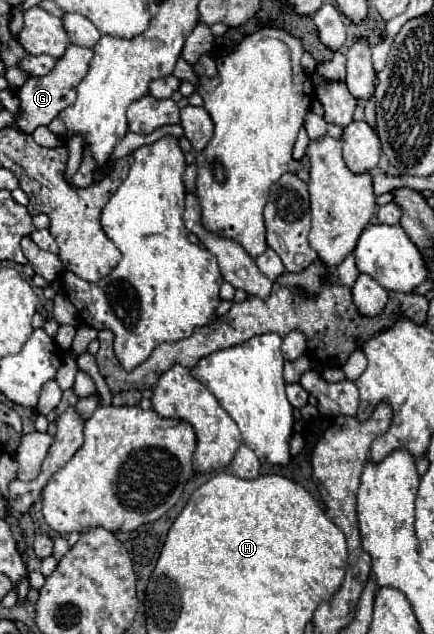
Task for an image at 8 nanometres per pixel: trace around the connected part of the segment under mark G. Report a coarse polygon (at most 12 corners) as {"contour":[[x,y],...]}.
{"contour":[[71,45],[17,91],[17,127],[33,133],[75,103],[91,49]]}

